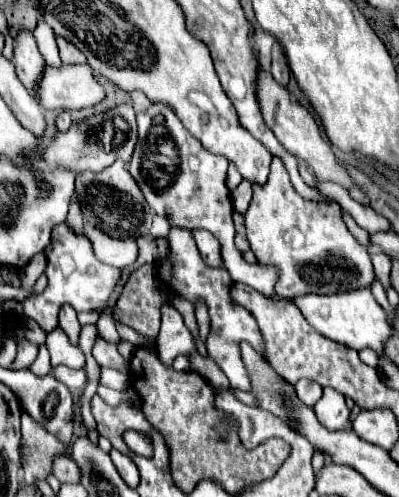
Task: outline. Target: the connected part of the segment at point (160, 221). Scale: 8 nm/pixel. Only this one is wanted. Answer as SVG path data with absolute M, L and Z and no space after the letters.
M155 215L153 217L153 227L151 227L151 235L157 239L157 237L167 237L171 229L171 219L165 215Z

